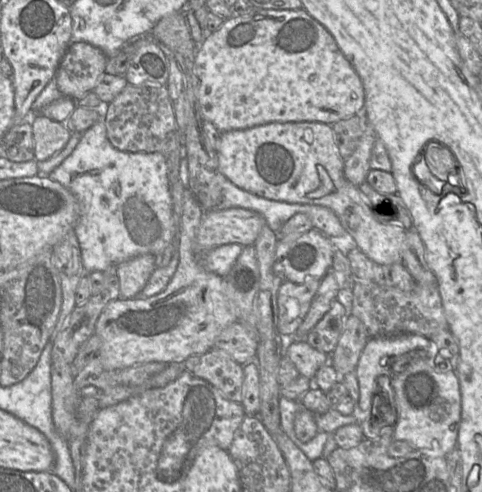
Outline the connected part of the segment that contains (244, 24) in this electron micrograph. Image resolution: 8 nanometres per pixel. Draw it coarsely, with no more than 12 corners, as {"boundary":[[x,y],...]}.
{"boundary":[[304,8],[225,19],[198,46],[204,121],[332,125],[365,89]]}

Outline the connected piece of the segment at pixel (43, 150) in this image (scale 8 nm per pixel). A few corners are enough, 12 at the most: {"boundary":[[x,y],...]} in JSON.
{"boundary":[[31,118],[34,160],[61,151],[71,133],[64,123]]}

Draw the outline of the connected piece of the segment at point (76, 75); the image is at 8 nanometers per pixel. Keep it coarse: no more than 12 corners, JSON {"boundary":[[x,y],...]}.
{"boundary":[[71,42],[55,75],[63,96],[79,100],[106,73],[107,56]]}

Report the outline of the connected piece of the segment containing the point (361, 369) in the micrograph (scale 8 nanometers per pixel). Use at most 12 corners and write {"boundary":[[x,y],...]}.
{"boundary":[[369,338],[357,416],[390,379],[393,440],[457,447],[459,379],[431,339]]}

